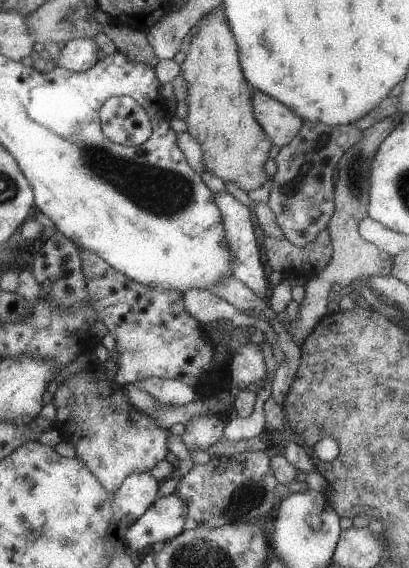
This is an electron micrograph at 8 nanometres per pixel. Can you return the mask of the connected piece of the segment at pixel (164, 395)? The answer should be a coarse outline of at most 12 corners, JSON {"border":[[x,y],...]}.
{"border":[[144,378],[134,384],[166,406],[200,396],[174,379]]}

